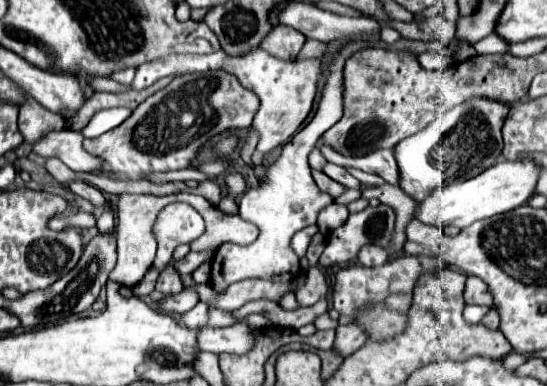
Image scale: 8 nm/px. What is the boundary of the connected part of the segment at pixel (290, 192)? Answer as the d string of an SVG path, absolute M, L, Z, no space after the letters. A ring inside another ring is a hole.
M399 38L393 44L385 44L383 40L373 40L373 42L349 42L343 46L329 62L329 72L325 76L325 86L321 90L321 100L317 106L317 112L313 120L299 130L285 146L277 162L273 162L267 168L267 180L259 184L259 188L249 188L245 196L241 196L238 202L238 214L247 221L252 221L259 229L259 236L253 244L241 246L241 244L223 244L213 260L211 260L211 286L215 290L223 290L233 282L245 280L245 278L265 278L265 280L279 280L279 278L295 278L299 274L299 258L291 248L291 238L297 230L315 224L319 212L333 202L333 198L325 192L321 192L311 176L311 168L307 164L307 156L313 150L313 146L319 142L323 132L327 132L333 124L337 124L343 116L343 66L345 60L361 50L361 48L387 48L395 52L429 52L429 50L445 50L449 48L453 56L457 54L459 42L453 38L447 42L447 46L441 46L437 42L423 42L423 40L409 40L409 38Z

